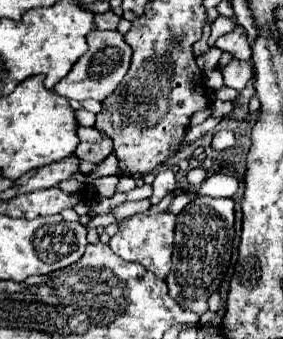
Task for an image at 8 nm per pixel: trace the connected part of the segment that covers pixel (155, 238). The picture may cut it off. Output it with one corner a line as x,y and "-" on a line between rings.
160,212
160,214
136,214
118,224
118,232
110,238
110,248
124,260
140,262
148,272
156,274
160,280
166,280
172,266
172,248
174,248
174,226
176,214

